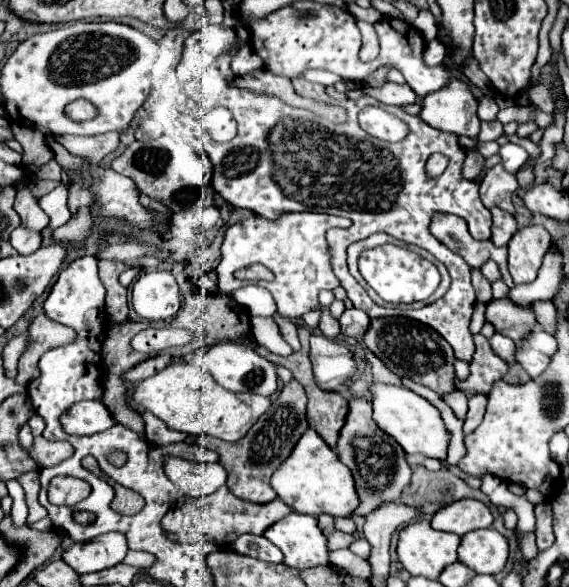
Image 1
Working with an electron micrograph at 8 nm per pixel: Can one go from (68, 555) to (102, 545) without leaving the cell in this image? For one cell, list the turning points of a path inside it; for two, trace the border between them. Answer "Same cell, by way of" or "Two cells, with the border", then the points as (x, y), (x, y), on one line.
Same cell, by way of (78, 554)

